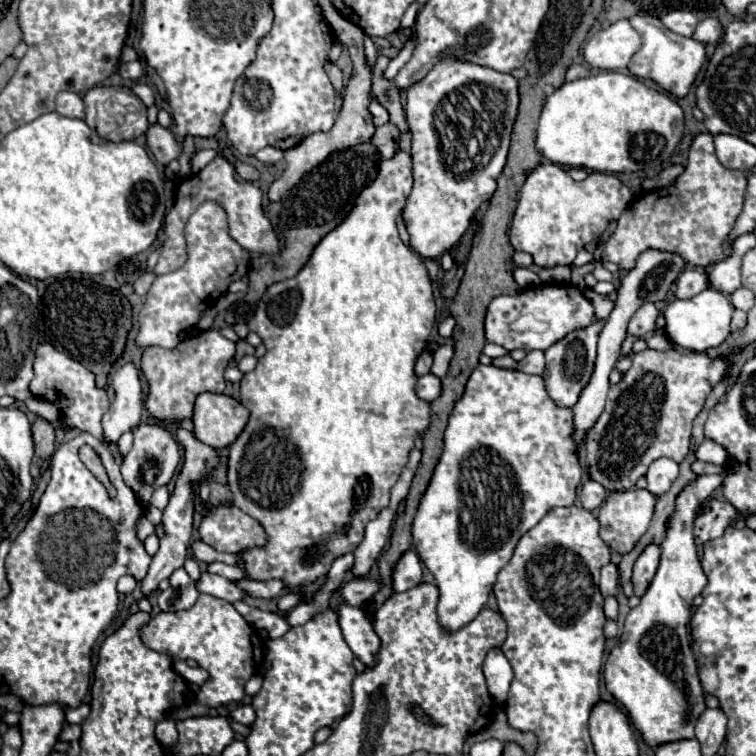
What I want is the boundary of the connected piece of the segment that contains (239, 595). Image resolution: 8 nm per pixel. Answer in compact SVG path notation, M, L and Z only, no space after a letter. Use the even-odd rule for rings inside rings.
M202 573L196 587L198 587L200 593L208 593L208 595L224 599L228 603L236 603L236 601L242 601L246 597L244 591L240 591L240 587L236 587L234 581L230 581L226 577L220 577L220 575Z

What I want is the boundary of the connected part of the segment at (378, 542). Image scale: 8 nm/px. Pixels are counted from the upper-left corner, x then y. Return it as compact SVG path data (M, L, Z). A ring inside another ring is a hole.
M386 507L380 511L380 515L370 521L366 525L366 533L364 533L364 539L362 543L356 547L354 551L354 565L352 565L352 575L356 579L360 577L366 577L370 567L374 565L374 561L378 559L380 551L384 549L386 545L386 539L390 535L390 519L386 513L394 513L392 507Z

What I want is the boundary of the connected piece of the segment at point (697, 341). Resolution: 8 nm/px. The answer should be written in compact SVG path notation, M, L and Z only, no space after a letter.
M708 287L700 295L694 295L692 299L674 299L664 311L666 315L664 331L672 343L700 353L706 351L708 347L720 345L728 337L732 313L734 313L732 301L724 293Z

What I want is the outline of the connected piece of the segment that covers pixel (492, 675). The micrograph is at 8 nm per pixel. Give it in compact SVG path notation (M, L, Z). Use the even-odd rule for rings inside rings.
M492 649L486 655L486 659L484 659L484 675L486 675L490 695L498 703L506 703L508 689L510 689L510 683L514 679L514 673L512 673L512 667L510 667L508 659L504 657L504 653L500 649Z

